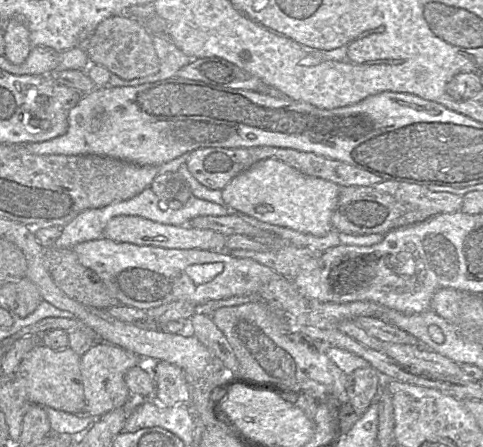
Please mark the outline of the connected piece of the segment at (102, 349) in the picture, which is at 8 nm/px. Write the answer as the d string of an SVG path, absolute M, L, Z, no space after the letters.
M98 340L80 359L80 373L86 402L83 415L100 418L112 410L123 407L131 397L124 380L125 374L139 362L140 358L132 352Z

